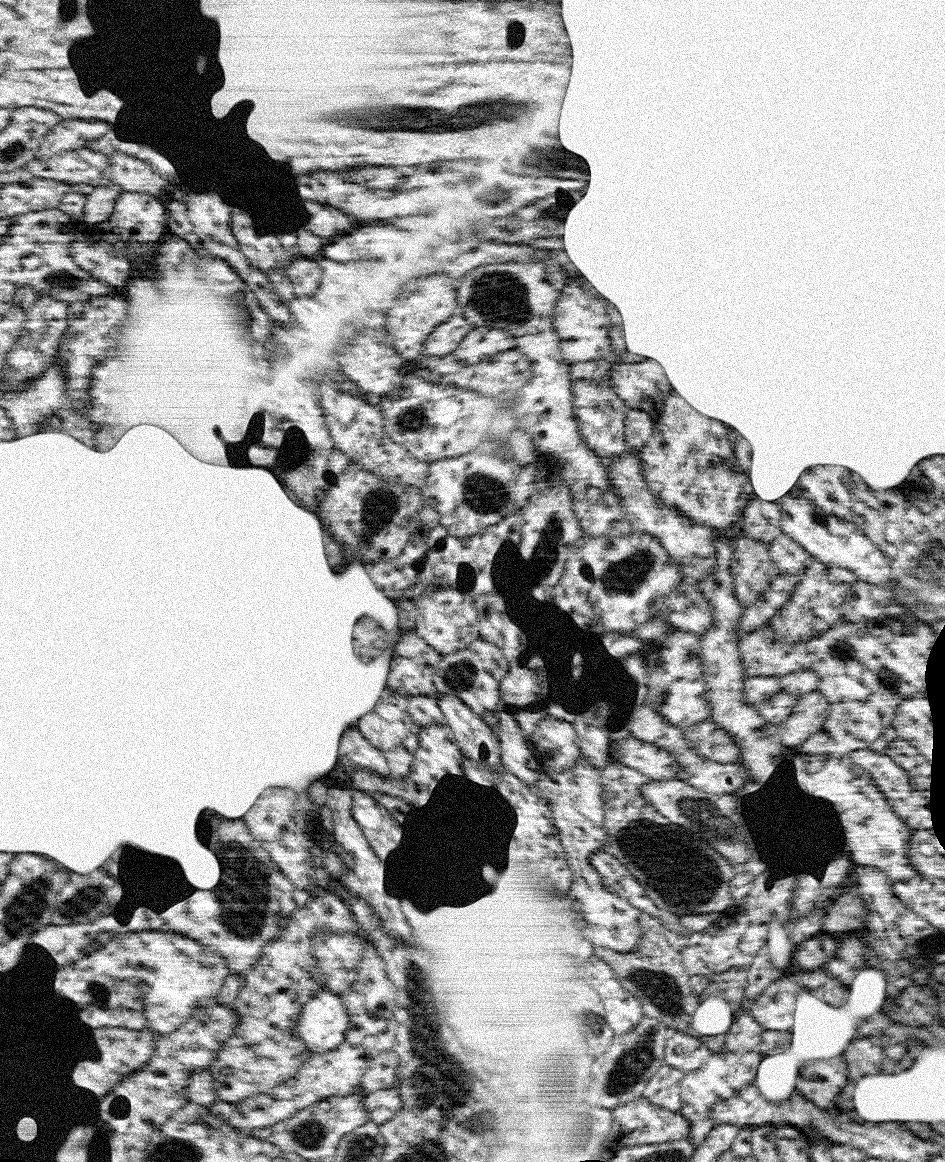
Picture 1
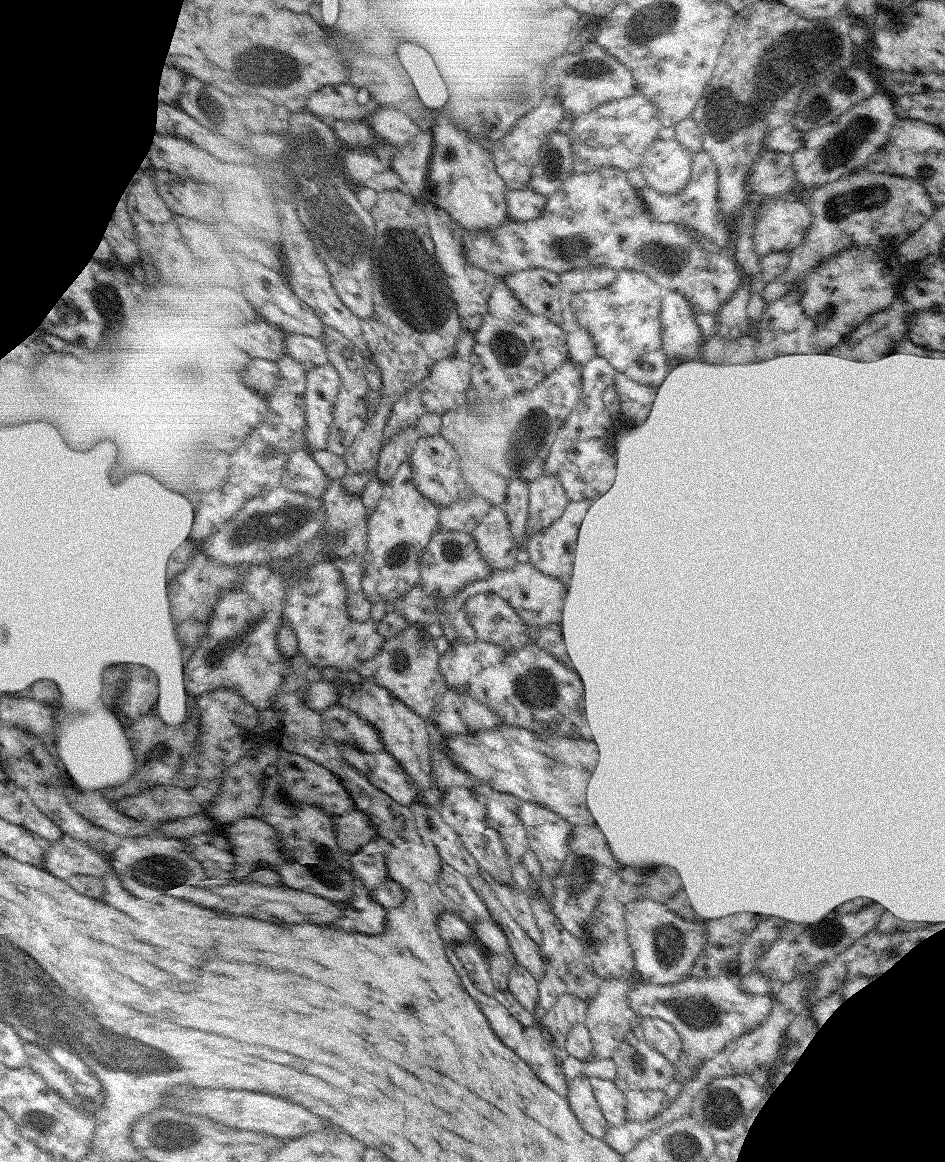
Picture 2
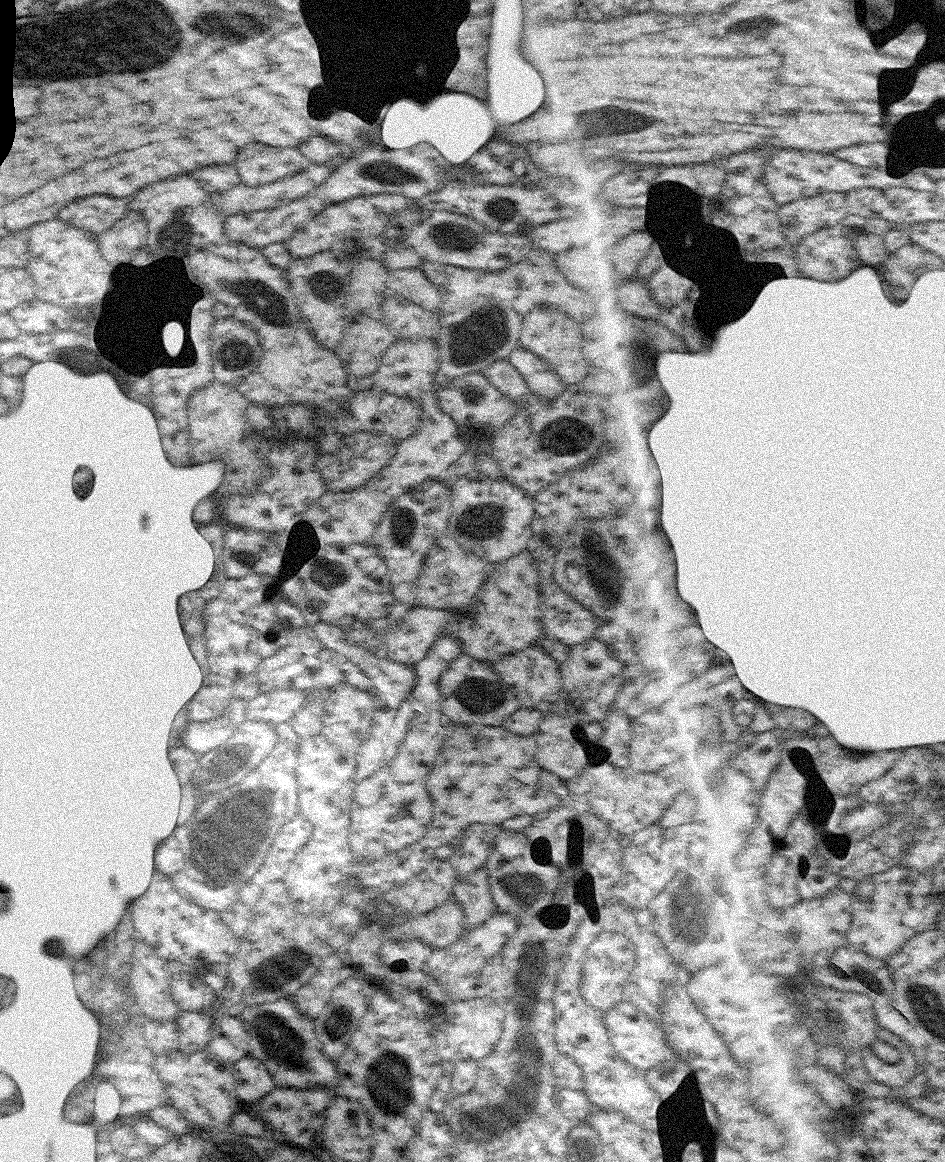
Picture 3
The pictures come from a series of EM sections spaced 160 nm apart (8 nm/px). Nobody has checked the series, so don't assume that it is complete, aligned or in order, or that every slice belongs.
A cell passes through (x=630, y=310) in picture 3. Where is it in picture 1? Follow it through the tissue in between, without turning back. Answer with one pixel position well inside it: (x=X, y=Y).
(x=304, y=275)

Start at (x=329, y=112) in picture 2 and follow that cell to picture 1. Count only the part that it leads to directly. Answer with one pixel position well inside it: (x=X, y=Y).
(x=808, y=955)

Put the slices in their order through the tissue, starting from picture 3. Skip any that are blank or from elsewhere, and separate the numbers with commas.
3, 1, 2

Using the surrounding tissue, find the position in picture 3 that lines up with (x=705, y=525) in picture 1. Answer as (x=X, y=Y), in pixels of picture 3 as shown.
(x=251, y=518)

